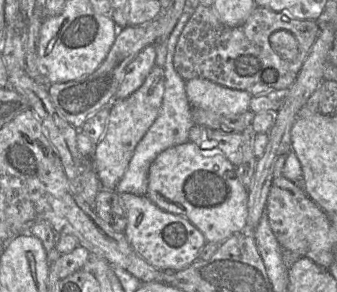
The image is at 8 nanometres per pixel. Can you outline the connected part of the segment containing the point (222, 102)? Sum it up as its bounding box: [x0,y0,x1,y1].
[185,78,251,116]

